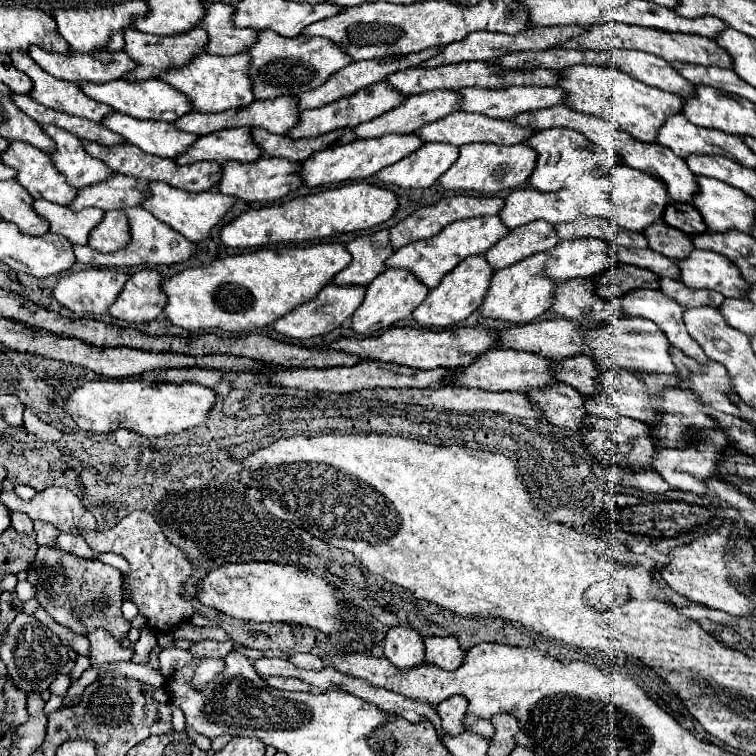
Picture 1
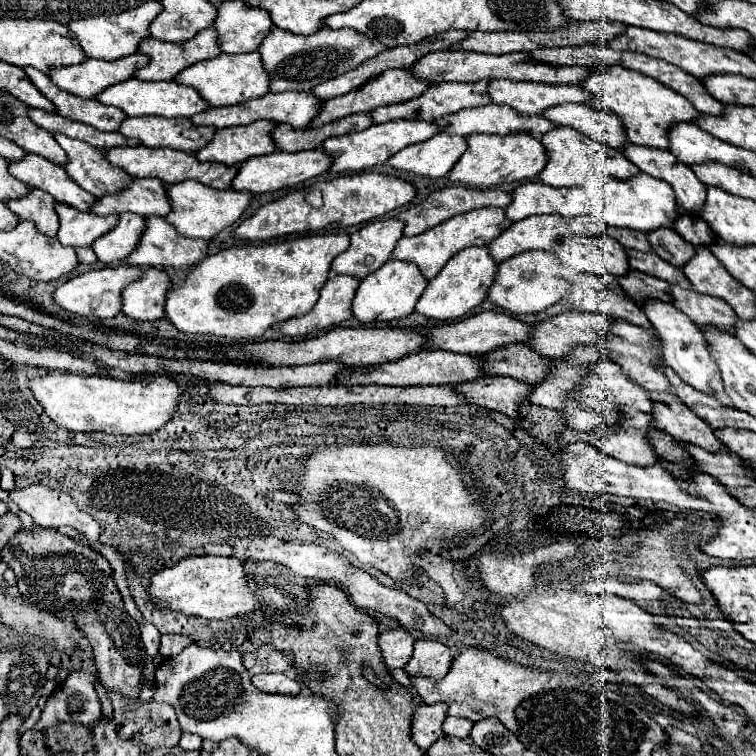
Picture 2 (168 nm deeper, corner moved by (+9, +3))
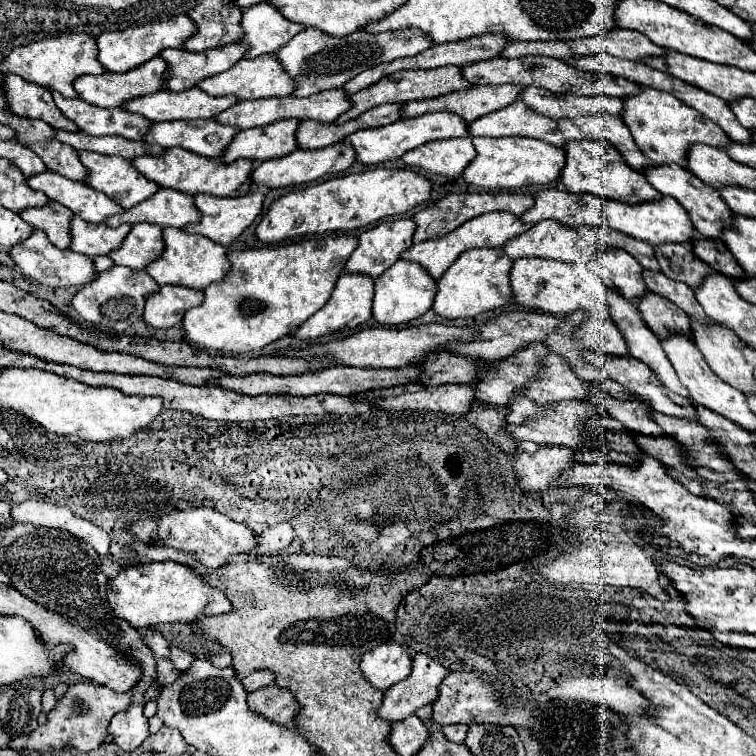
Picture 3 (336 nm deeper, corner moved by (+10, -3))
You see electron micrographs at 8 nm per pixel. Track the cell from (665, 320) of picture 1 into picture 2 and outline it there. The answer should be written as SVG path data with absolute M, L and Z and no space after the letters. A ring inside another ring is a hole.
M647 300L643 310L645 310L649 322L653 324L653 328L657 330L657 336L661 338L665 364L669 368L673 368L683 382L691 384L693 388L699 388L699 392L707 392L709 396L715 396L719 400L719 404L723 404L725 408L735 408L731 404L731 398L723 392L723 380L719 376L717 364L711 360L707 342L701 334L701 330L695 328L691 318L687 318L687 314L679 312L673 304L667 304L667 302L661 302L661 300Z

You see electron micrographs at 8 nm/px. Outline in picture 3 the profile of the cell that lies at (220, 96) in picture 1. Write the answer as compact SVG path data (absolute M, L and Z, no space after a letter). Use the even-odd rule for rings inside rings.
M268 54L268 56L258 56L254 60L242 58L226 72L200 80L196 86L210 96L236 96L238 100L256 100L256 98L272 98L272 96L290 96L294 90L294 80L280 68L280 62Z

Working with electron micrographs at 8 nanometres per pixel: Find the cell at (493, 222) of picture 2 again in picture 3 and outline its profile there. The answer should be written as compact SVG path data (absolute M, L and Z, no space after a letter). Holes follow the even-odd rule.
M488 212L488 214L482 214L478 218L468 220L466 224L462 224L460 228L456 228L454 232L450 232L444 238L412 244L400 258L420 264L434 280L438 280L444 274L444 270L450 268L450 264L458 258L458 254L462 254L462 252L466 252L470 248L498 248L498 246L504 246L508 240L520 236L522 232L526 232L530 228L532 228L530 224L520 222L520 218L510 214L510 212Z

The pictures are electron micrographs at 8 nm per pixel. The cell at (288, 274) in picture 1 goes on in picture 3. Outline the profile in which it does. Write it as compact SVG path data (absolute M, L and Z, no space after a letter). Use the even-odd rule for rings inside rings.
M344 234L276 248L230 252L228 274L202 290L204 300L200 306L184 312L182 326L186 338L206 350L242 354L260 350L266 344L292 334L328 302L330 292L356 246L358 238Z

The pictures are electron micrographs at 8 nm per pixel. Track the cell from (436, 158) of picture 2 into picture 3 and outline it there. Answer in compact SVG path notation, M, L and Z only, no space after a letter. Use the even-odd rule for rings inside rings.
M470 138L434 140L418 146L402 156L402 162L412 170L424 170L440 176L460 176L462 170L474 160L476 150Z

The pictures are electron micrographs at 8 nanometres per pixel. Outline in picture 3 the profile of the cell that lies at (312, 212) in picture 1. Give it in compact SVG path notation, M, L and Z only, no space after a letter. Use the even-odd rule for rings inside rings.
M376 168L360 174L348 174L320 184L312 184L306 190L290 192L274 202L262 222L256 226L256 236L264 244L278 244L288 238L324 232L348 232L364 228L382 218L402 214L430 198L430 182L412 170L388 170Z

